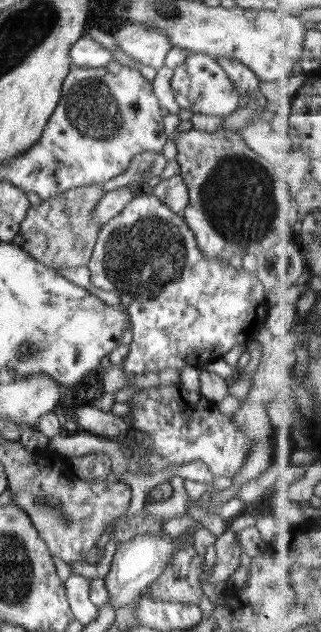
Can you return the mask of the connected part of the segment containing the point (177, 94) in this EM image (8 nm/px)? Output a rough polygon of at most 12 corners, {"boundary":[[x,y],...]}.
{"boundary":[[190,54],[173,69],[175,102],[223,117],[243,104],[216,59]]}

